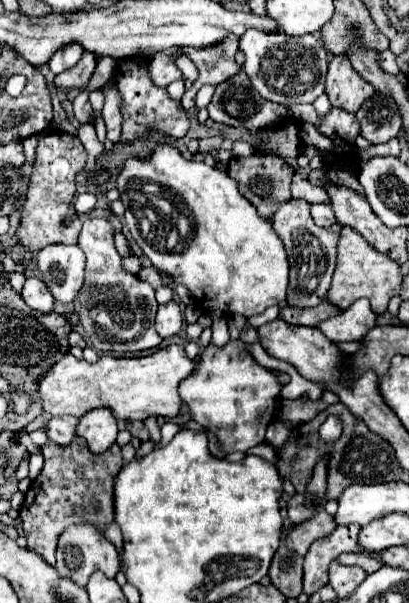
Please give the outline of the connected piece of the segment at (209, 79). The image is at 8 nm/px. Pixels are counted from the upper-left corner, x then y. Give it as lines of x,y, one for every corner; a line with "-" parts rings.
227,37
221,45
215,47
205,47
205,49
185,49
189,59
197,65
199,69
199,79
193,83
193,87
183,94
181,104
184,109
195,107
195,97
203,85
219,85
233,75
241,71
241,67
235,63
235,53
239,49
239,39
237,37

